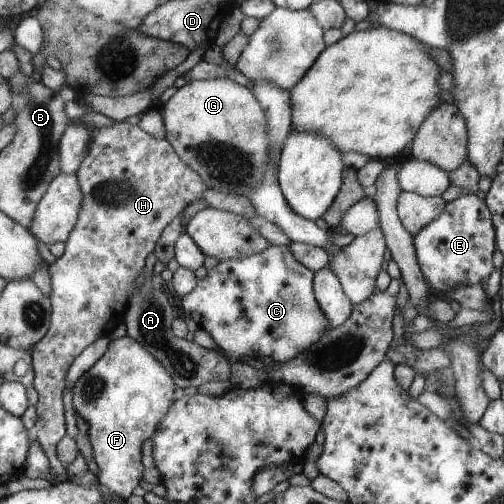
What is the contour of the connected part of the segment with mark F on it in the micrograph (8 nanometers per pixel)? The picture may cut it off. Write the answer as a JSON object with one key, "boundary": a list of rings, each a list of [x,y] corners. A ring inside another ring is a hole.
{"boundary":[[[127,335],[109,342],[106,353],[74,386],[71,400],[88,425],[88,438],[100,472],[97,482],[128,500],[143,473],[142,445],[151,439],[174,403],[174,381],[162,362]]]}

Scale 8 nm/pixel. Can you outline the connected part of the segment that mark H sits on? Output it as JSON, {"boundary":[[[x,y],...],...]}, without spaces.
{"boundary":[[[116,121],[109,128],[91,129],[91,135],[93,140],[88,155],[75,173],[84,196],[79,221],[65,241],[66,251],[49,266],[53,305],[51,327],[47,335],[30,350],[35,373],[33,386],[38,392],[38,420],[34,426],[34,438],[40,442],[49,459],[50,471],[45,480],[51,485],[69,478],[66,466],[57,458],[58,442],[67,435],[64,406],[67,372],[96,339],[108,336],[119,326],[119,321],[126,315],[129,299],[139,290],[135,283],[145,272],[146,258],[155,252],[164,228],[210,189],[198,172],[175,152],[174,146],[166,138],[152,137],[137,125],[133,126],[125,121]]]}

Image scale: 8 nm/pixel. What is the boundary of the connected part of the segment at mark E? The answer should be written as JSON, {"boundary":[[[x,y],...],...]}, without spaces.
{"boundary":[[[474,193],[448,201],[446,211],[413,236],[415,258],[431,288],[447,293],[460,286],[484,284],[492,275],[492,254],[496,238],[491,210]]]}

